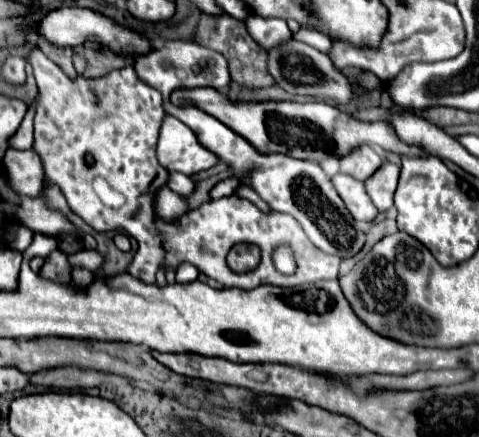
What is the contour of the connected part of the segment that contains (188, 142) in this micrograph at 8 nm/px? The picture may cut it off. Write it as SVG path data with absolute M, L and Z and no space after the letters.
M164 117L158 139L158 161L164 169L192 175L210 169L218 163L218 157L202 147L196 135L176 117Z

